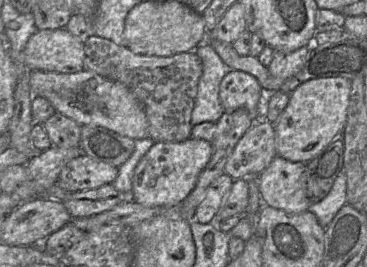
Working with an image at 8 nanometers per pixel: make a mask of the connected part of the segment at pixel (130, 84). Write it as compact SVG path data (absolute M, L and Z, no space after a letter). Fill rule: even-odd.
M91 35L86 40L86 42L84 43L84 51L85 51L85 57L83 61L84 71L93 71L106 79L117 81L124 84L132 92L132 94L136 97L136 99L140 102L147 117L148 132L150 138L152 138L155 142L161 142L161 141L182 142L191 137L191 130L193 127L191 125L191 114L195 105L198 82L202 74L202 62L195 51L178 53L173 56L167 56L167 57L140 55L132 52L127 46L125 47L122 45L117 45L110 39L98 37L96 35Z

